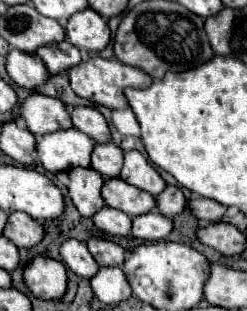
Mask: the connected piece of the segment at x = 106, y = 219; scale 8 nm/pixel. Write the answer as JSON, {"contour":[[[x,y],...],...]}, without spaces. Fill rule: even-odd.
{"contour":[[[103,206],[95,216],[91,216],[93,224],[111,236],[127,236],[131,232],[131,218],[125,212],[113,210],[109,206]]]}

